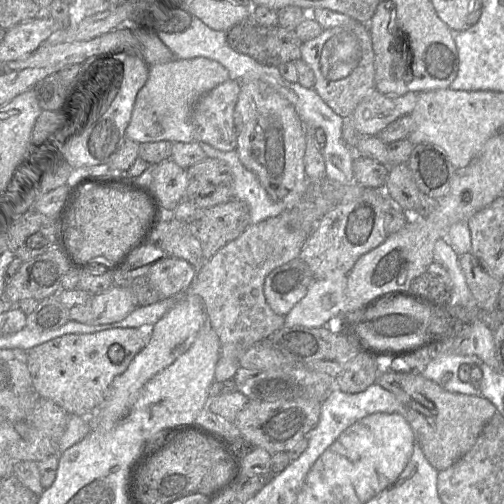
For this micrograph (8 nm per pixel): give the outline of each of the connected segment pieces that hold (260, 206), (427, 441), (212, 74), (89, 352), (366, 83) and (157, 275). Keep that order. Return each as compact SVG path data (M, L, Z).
M204 142L199 144L208 158L219 159L230 167L234 177L234 199L248 206L250 224L276 217L287 210L285 204L270 198L255 174L242 164L236 149L224 152Z
M380 371L376 384L391 392L405 407L418 432L421 449L428 462L442 471L452 466L475 444L496 407L482 396L451 393L421 374Z
M205 57L173 59L148 67L149 79L136 96L131 120L126 128L126 139L139 144L158 141L172 143L196 141L191 123L193 107L204 94L230 79L229 71L219 62Z
M115 328L109 330L103 330L89 334L65 334L60 337L51 339L47 342L39 344L27 351L27 367L32 380L32 387L38 393L40 398L45 398L53 401L64 409L69 415L81 415L89 416L92 414L106 399L108 389L115 376L122 374L135 357L149 342L149 330L148 329L136 329L136 328Z
M357 20L330 29L324 29L316 38L303 42L301 59L315 75L313 89L321 99L342 118L350 118L357 105L375 89L375 55L367 24Z
M167 257L155 263L146 276L160 299L182 295L189 289L197 273L197 268L189 262Z

